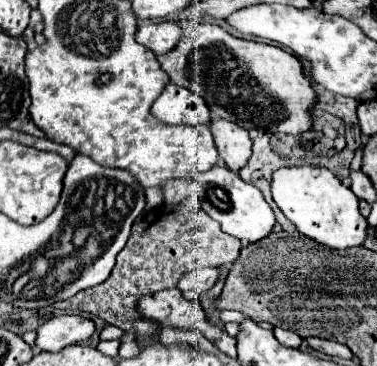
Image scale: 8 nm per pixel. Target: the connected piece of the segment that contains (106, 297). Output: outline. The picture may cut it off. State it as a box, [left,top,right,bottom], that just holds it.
[53,200,241,334]

